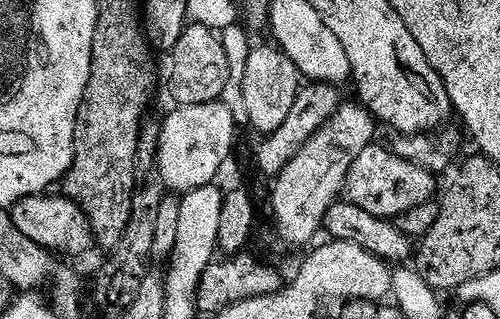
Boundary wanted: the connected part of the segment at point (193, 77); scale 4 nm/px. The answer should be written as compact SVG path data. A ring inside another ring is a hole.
M188 24L168 57L171 58L167 61L167 69L165 65L165 85L167 81L167 89L176 106L220 100L229 79L229 60L226 59L222 36L216 30Z

